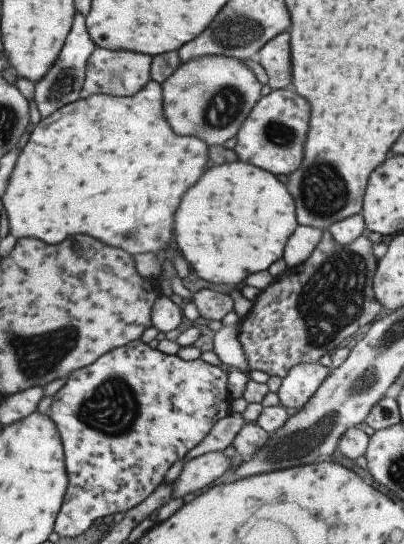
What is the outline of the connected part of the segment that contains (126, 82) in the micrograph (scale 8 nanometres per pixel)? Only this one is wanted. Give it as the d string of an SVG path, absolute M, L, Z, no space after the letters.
M95 46L85 65L85 76L79 97L85 98L94 94L111 96L131 96L140 91L151 79L149 69L151 56L128 50L107 50Z

